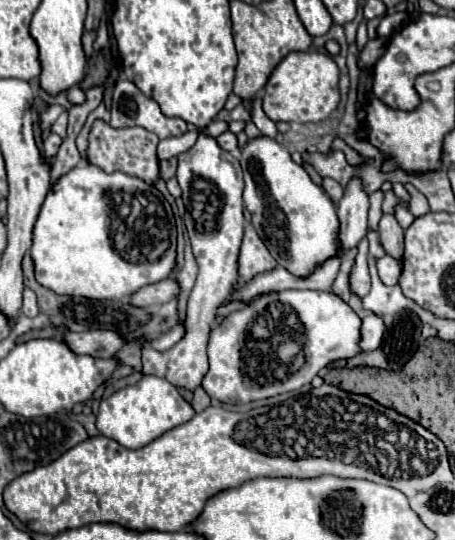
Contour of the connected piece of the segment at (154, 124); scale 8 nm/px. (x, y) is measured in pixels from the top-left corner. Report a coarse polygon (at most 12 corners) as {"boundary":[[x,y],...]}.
{"boundary":[[131,81],[113,89],[111,127],[139,125],[159,139],[187,131]]}

